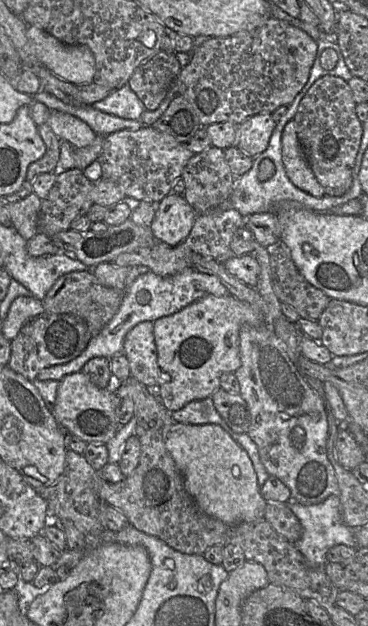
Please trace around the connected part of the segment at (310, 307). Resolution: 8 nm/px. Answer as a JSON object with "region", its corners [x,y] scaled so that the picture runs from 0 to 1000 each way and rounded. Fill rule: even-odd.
{"region":[[[766,387],[726,395],[734,407],[742,463],[764,484],[796,490],[815,508],[864,513],[897,476],[818,439]]]}

